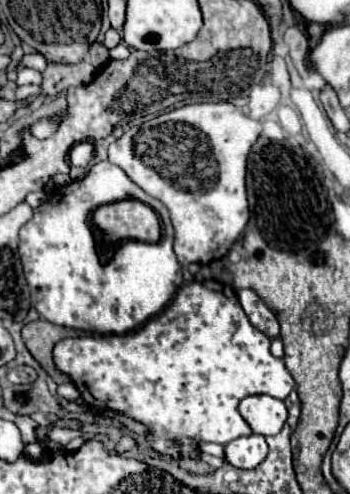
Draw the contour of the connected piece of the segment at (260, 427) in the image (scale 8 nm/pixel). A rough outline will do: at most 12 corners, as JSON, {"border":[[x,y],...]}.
{"border":[[248,396],[238,410],[252,432],[278,434],[288,418],[284,402]]}

